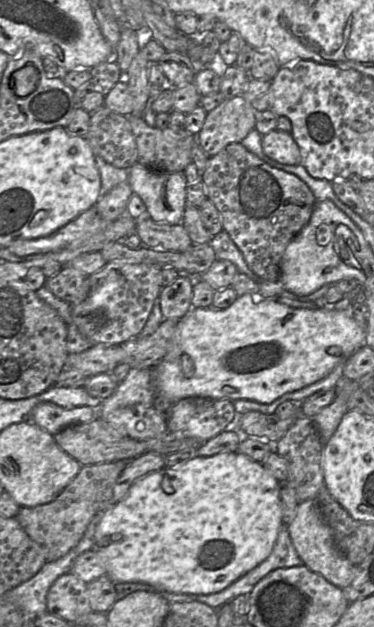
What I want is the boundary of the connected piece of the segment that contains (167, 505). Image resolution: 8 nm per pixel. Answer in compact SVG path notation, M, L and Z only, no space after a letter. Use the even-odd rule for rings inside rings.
M238 452L219 453L210 457L195 454L195 457L177 467L164 467L137 480L121 501L105 510L100 515L95 529L93 550L103 559L107 569L106 575L114 583L144 583L170 593L209 595L226 589L263 562L273 550L281 525L279 481L270 475L260 462Z

